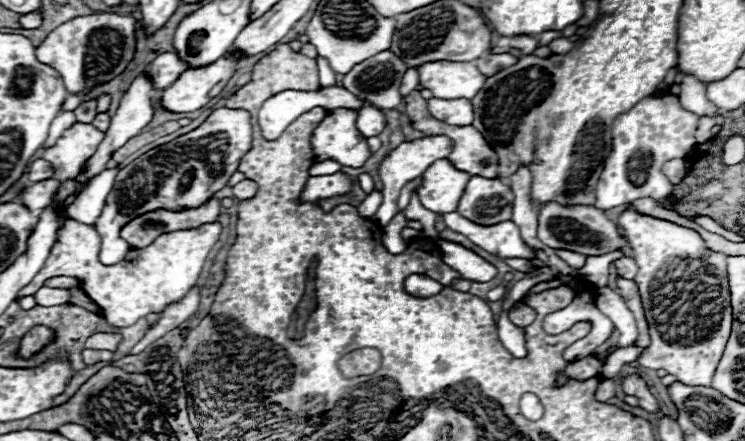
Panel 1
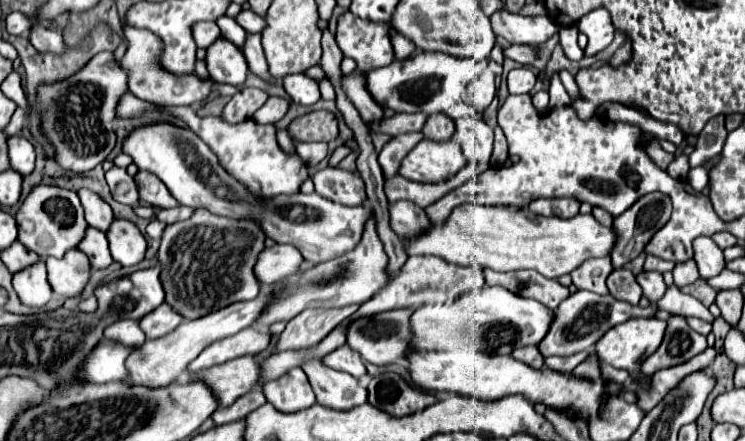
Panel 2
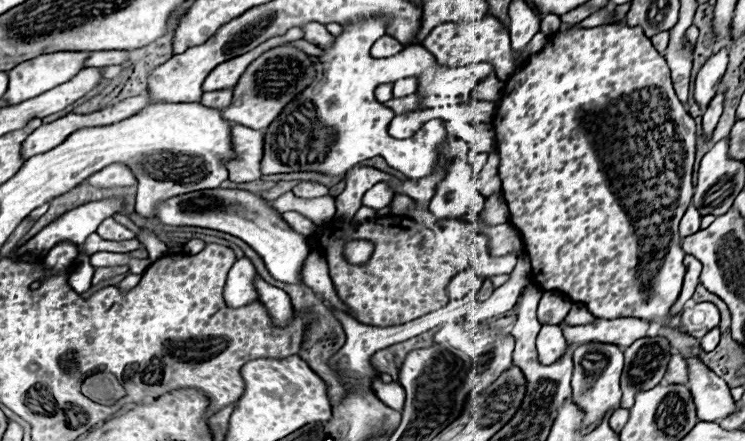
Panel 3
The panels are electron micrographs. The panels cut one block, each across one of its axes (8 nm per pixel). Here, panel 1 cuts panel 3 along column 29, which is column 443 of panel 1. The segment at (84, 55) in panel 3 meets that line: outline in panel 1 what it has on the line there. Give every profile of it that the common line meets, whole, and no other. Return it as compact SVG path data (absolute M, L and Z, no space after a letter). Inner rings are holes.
M438 60L432 64L418 66L420 84L428 88L436 98L472 100L482 88L486 76L478 72L474 64L454 64L448 60Z

